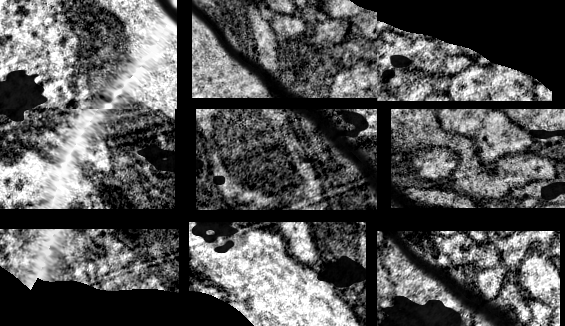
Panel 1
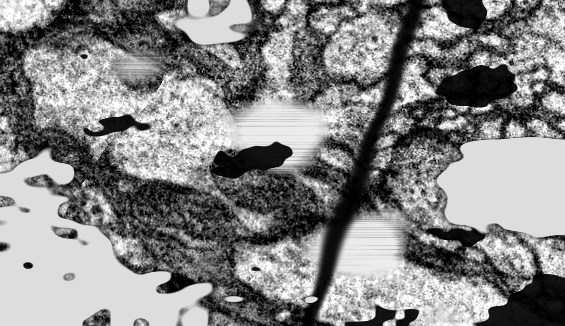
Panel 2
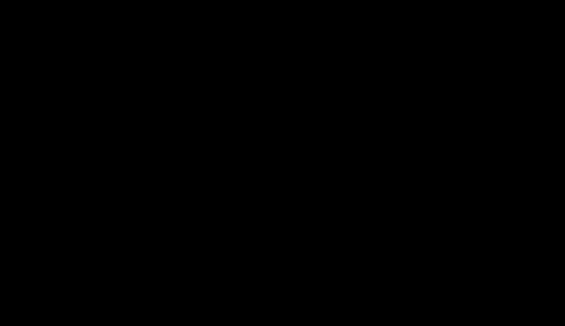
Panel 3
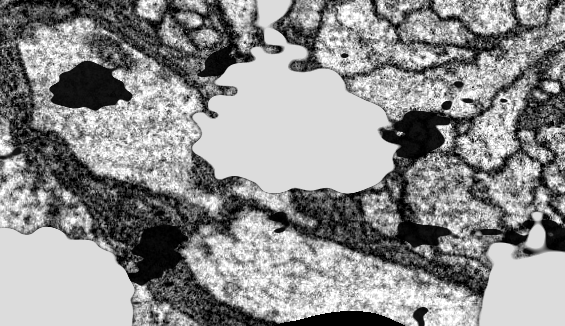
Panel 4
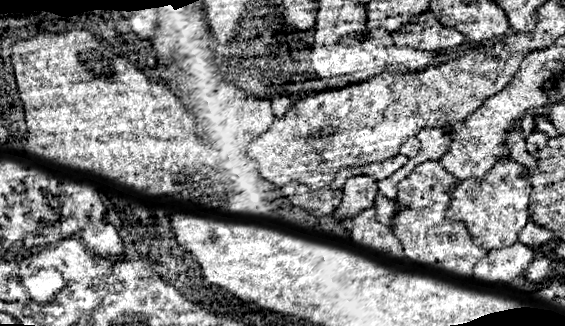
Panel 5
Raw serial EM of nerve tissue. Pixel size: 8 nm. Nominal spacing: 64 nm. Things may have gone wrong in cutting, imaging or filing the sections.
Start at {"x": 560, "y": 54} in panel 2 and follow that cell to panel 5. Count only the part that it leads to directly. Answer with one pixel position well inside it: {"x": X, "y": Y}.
{"x": 366, "y": 125}

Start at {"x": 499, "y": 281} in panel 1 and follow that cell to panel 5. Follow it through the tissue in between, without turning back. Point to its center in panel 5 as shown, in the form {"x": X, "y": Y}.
{"x": 495, "y": 209}

